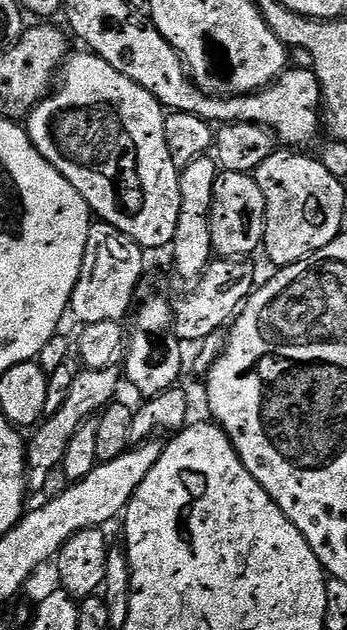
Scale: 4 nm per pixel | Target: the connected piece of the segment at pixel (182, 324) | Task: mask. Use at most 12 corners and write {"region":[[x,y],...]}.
{"region":[[214,259],[174,305],[174,332],[201,343],[254,292],[246,259]]}

